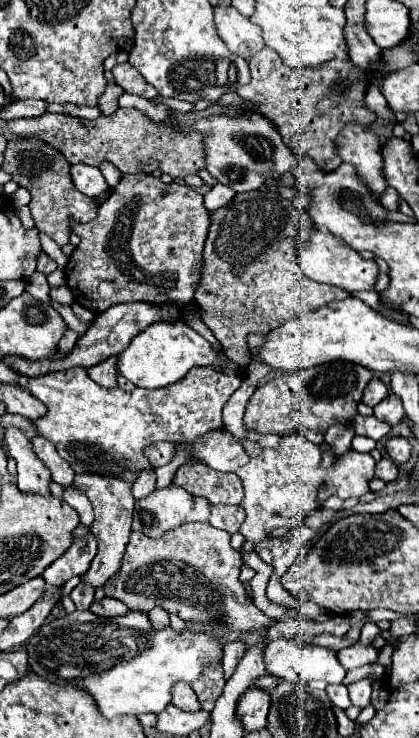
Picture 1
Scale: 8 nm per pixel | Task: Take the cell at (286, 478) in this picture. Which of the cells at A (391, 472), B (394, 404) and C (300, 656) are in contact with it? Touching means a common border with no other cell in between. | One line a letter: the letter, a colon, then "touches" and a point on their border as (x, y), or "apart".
A: touches (374, 469)
B: apart
C: apart

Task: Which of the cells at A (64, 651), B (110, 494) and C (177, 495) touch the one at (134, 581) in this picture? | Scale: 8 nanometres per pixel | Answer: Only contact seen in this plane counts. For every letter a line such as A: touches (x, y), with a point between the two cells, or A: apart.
A: touches (138, 612)
B: touches (120, 560)
C: touches (168, 530)

